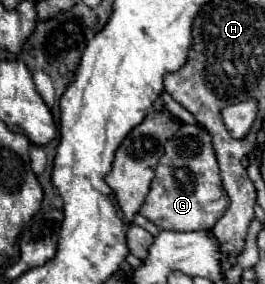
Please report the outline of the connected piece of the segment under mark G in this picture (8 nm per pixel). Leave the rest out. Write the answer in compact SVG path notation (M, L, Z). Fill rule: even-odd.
M180 123L180 129L164 145L164 155L156 165L156 175L140 215L148 217L160 231L206 231L222 217L228 205L208 131L200 125Z

